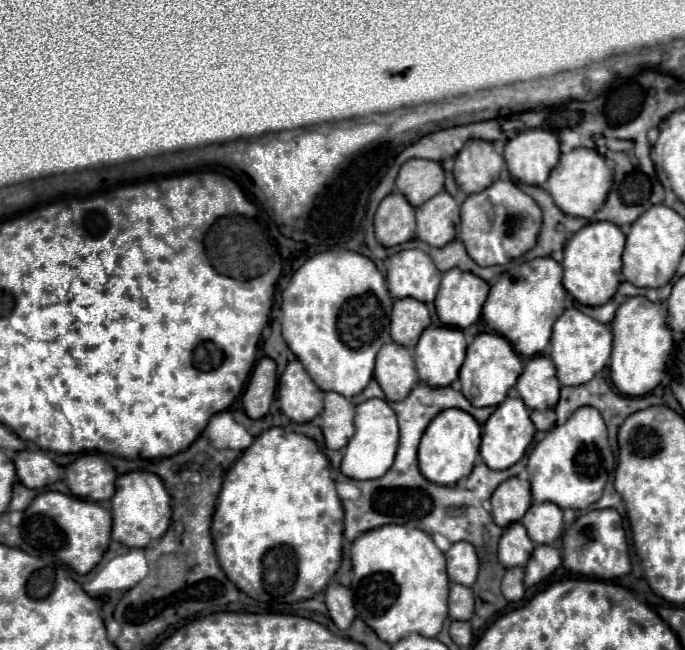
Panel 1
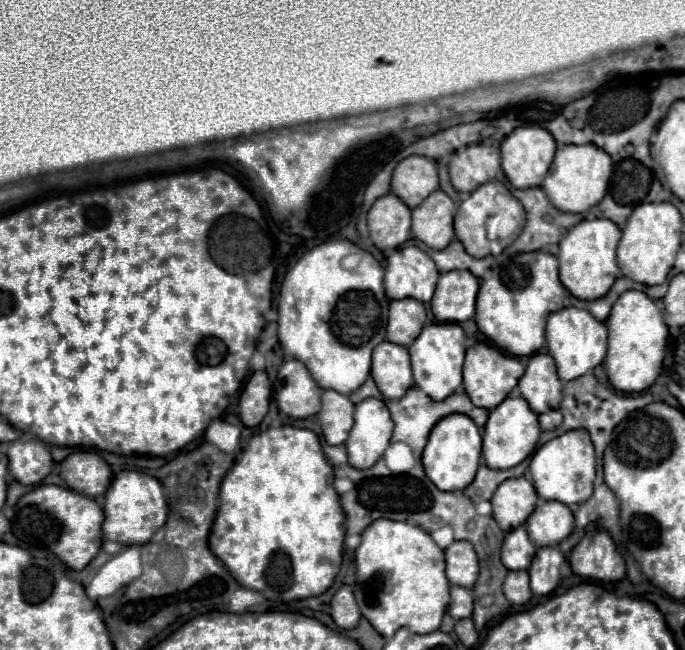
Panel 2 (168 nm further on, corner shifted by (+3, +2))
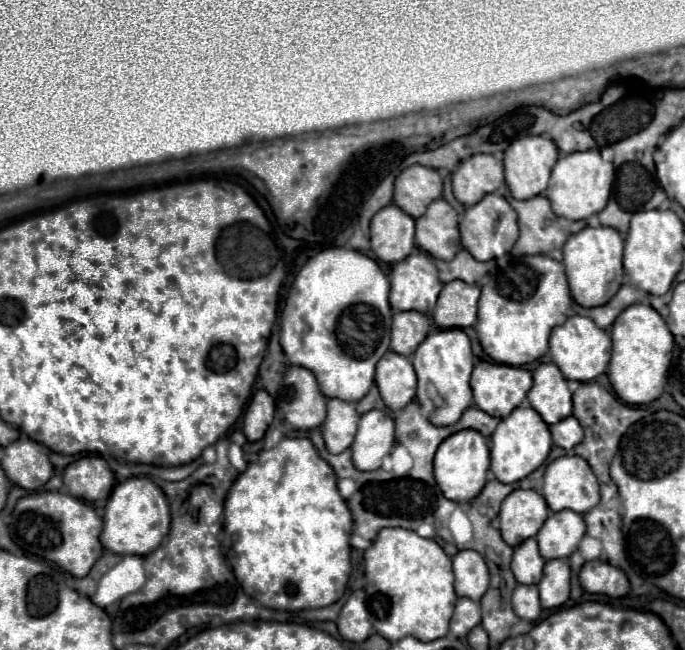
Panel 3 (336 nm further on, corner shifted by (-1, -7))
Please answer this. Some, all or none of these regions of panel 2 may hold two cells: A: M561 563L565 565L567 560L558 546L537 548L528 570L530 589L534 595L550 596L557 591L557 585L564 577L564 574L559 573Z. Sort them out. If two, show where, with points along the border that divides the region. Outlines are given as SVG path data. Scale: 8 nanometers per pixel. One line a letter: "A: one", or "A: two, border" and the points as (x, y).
A: one

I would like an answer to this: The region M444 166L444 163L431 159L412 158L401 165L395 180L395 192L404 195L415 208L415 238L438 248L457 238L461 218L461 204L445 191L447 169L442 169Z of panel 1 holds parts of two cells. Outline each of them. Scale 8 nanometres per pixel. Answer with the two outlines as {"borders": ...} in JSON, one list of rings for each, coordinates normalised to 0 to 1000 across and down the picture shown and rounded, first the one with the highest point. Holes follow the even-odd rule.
{"borders":[[[[601,243],[585,254],[577,277],[577,295],[590,300],[596,312],[610,320],[650,292],[648,251],[619,243]]],[[[650,292],[606,320],[606,366],[631,380],[648,380],[663,366],[673,335],[673,314]]]]}

